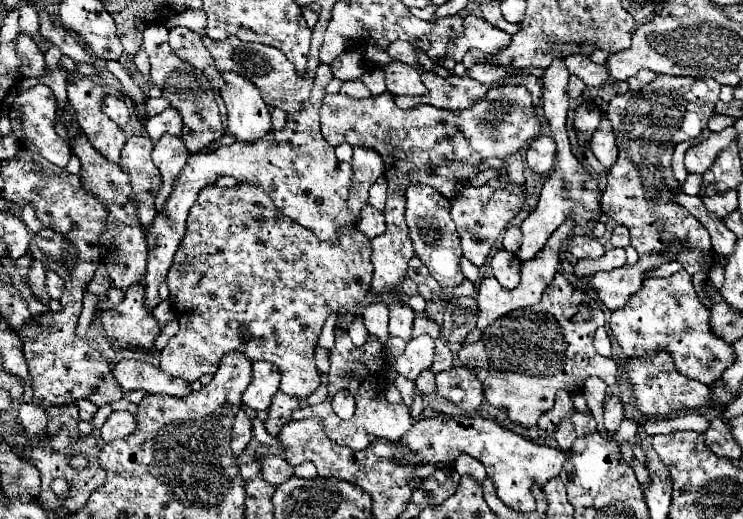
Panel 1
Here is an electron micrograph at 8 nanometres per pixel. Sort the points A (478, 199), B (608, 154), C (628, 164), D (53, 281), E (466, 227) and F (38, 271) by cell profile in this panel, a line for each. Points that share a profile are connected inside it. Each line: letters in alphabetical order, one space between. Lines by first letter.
A E
B
C
D
F

